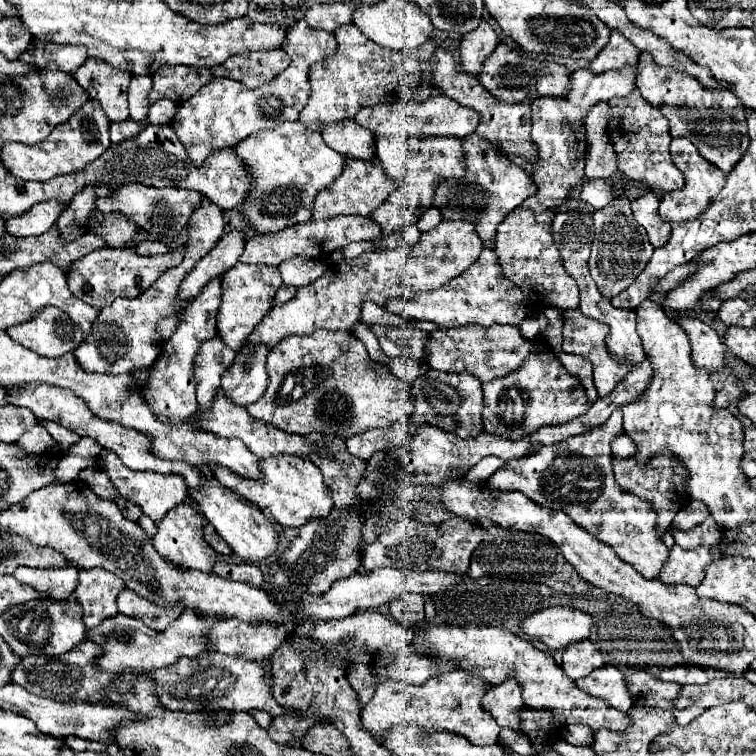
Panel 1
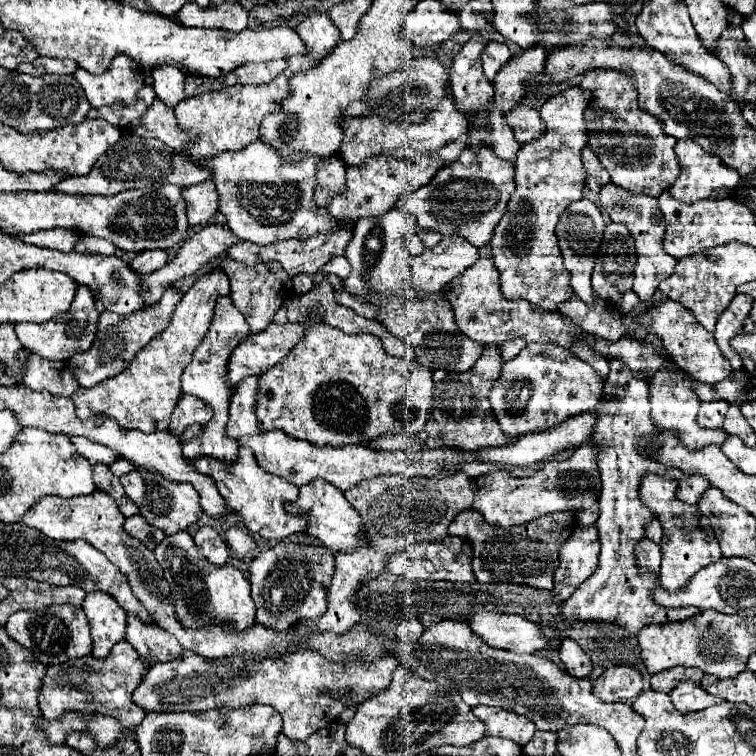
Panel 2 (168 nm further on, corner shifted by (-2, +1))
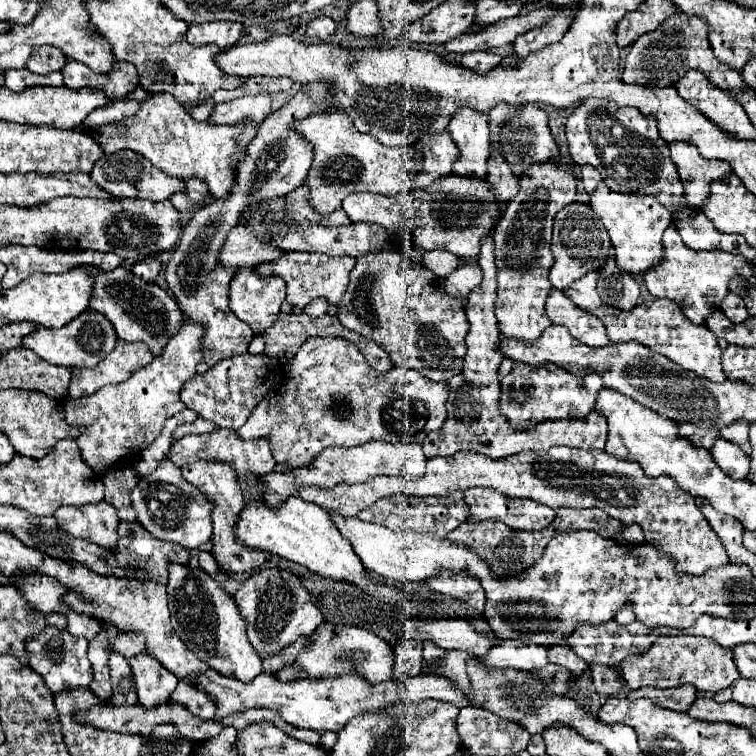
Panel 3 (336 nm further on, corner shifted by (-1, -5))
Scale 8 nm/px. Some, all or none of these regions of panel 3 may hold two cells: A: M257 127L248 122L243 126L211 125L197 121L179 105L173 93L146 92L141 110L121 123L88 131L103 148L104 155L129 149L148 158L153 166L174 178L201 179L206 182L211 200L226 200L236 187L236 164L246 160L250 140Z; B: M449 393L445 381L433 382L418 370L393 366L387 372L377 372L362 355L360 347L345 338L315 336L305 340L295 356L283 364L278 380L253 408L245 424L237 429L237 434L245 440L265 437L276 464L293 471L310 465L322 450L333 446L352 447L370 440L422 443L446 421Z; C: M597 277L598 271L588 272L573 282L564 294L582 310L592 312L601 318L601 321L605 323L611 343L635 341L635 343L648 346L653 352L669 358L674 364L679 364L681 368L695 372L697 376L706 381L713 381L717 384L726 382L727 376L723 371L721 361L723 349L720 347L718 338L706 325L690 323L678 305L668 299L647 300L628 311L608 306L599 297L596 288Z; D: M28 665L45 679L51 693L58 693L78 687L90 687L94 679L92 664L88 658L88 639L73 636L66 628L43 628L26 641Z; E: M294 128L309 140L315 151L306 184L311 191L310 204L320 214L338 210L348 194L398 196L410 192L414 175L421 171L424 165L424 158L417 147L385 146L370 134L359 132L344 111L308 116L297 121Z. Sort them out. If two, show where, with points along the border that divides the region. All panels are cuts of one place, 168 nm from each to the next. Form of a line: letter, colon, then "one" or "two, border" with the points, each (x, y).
A: one
B: one
C: one
D: one
E: one

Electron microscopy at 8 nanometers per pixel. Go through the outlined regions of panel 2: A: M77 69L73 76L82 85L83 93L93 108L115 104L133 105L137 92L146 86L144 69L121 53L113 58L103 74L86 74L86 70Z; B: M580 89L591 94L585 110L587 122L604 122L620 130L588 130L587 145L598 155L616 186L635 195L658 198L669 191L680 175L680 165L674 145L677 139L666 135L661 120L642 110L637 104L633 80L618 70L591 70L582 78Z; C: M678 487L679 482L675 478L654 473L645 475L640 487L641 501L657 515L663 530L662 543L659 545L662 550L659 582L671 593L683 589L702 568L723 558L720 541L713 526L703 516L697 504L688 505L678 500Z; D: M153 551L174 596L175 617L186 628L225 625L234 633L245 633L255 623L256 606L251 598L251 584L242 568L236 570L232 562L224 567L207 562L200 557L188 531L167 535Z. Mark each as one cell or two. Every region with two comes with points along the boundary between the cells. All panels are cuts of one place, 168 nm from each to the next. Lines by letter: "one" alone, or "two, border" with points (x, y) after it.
A: one
B: one
C: one
D: one

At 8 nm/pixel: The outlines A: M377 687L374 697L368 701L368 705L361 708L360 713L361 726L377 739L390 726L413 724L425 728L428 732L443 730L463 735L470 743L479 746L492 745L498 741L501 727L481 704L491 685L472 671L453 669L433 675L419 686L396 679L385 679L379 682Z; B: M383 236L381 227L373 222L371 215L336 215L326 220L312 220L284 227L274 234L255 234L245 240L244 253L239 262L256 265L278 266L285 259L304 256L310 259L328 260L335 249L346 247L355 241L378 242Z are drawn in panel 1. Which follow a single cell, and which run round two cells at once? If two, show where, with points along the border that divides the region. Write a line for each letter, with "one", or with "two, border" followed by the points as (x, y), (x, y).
A: one
B: one

